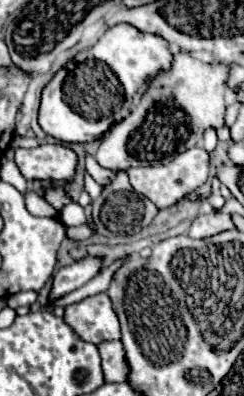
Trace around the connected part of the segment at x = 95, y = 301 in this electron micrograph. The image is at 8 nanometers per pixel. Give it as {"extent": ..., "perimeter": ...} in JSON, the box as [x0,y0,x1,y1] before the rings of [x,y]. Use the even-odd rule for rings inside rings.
{"extent":[63,292,121,344],"perimeter":[[[105,292],[65,306],[63,320],[81,340],[91,344],[121,338],[119,318],[111,306],[111,298]]]}

